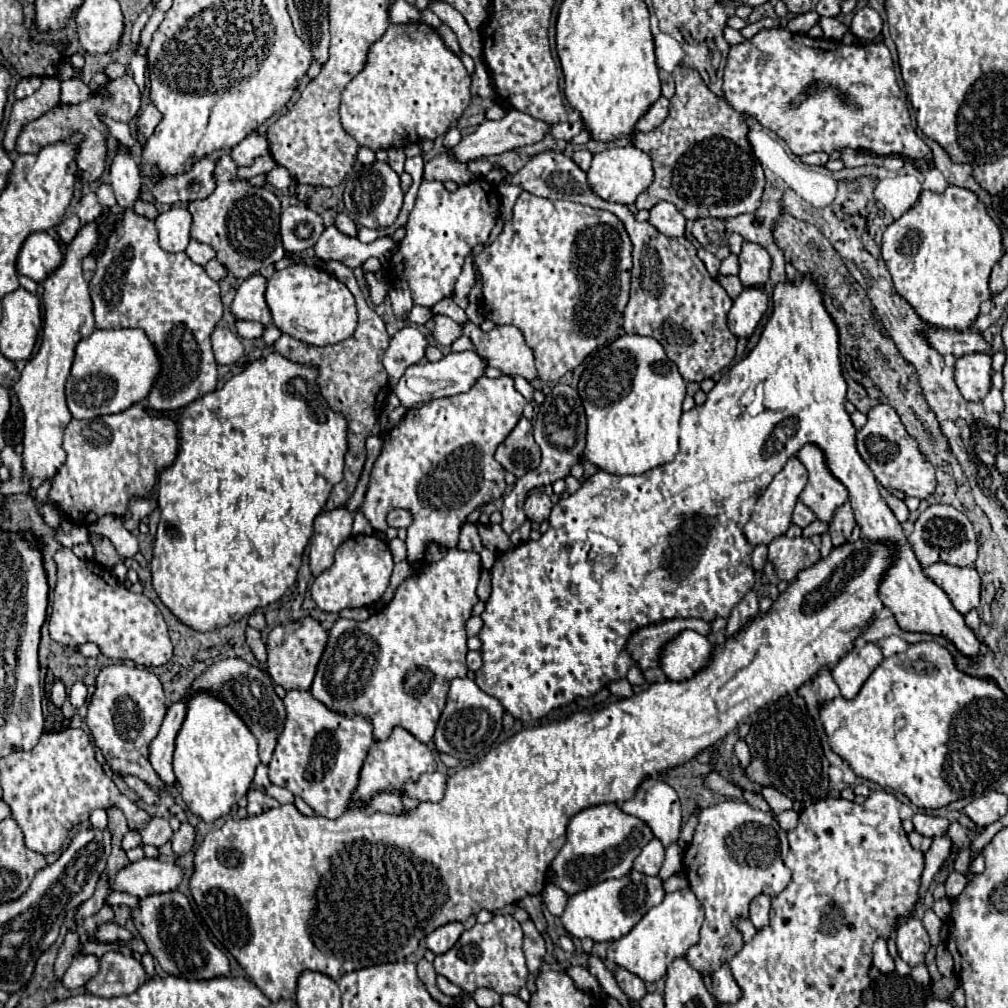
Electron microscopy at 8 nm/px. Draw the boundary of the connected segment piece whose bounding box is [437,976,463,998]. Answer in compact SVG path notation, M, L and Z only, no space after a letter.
M437 976L437 986L439 986L439 990L441 990L443 994L449 994L451 998L463 994L463 990L459 990L455 984L451 984L451 982L449 982L447 978L443 978L443 976Z

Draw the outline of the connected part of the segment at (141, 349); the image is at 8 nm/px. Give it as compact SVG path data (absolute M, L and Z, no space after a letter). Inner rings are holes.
M95 330L75 348L71 376L65 386L67 406L73 418L89 420L103 414L117 414L131 404L147 398L155 376L159 374L159 358L143 330Z

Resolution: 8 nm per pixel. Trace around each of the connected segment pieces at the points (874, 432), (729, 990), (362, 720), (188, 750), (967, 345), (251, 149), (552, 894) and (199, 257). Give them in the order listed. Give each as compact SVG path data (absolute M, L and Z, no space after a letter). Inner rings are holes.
M879 404L867 414L867 424L857 432L857 450L881 486L897 488L905 492L905 496L917 496L919 500L933 494L935 470L921 456L917 442L905 432L899 416L891 406Z
M727 964L711 974L711 988L713 988L713 996L721 1002L737 1002L741 996L741 990L735 978L731 976L731 970Z
M289 690L283 702L287 718L273 760L269 762L269 780L303 798L315 814L331 820L339 818L349 804L359 770L373 744L373 724L361 714L347 716L329 710L323 702L317 702L309 690Z
M197 690L193 694L187 694L185 704L187 704L187 716L175 738L173 770L175 770L175 778L177 778L179 786L183 788L181 794L183 794L187 808L201 820L213 822L213 820L225 816L231 810L231 806L239 798L243 798L247 794L247 790L251 788L253 774L259 764L257 738L245 726L245 722L241 722L241 718L235 714L235 710L229 704L225 704L223 700L219 700L217 696L213 696L207 690Z
M929 330L927 340L941 354L963 356L963 354L971 354L971 352L983 352L983 354L993 352L993 346L981 334L975 334L975 332Z
M253 134L249 138L245 138L243 142L239 142L231 156L235 160L237 166L251 166L259 156L267 154L269 152L269 146L267 146L267 140L265 136L259 136L259 134Z
M547 884L545 892L543 892L543 902L551 914L563 914L565 904L567 904L567 894L559 886Z
M191 240L191 242L189 242L185 254L187 254L195 264L199 264L199 266L205 266L205 264L215 256L215 252L213 252L211 246L199 244L197 240Z

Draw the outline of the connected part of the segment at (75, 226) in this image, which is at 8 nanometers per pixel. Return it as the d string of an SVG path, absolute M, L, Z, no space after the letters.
M73 214L73 216L65 218L61 224L57 224L57 226L55 226L55 232L59 234L61 240L69 242L69 240L73 240L73 236L77 234L79 228L81 228L81 222L79 222L79 218Z

